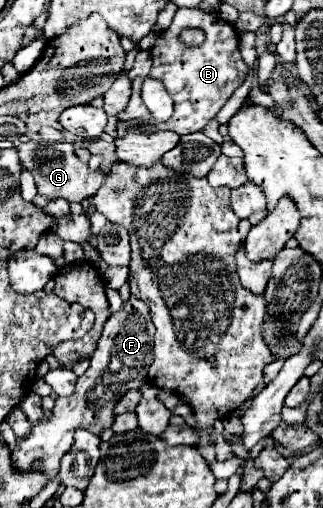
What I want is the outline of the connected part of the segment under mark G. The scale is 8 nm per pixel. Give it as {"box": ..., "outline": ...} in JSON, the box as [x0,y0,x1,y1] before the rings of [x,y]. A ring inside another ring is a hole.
{"box":[18,142,104,202],"outline":[[[22,142],[18,144],[18,154],[20,162],[24,168],[32,170],[38,192],[46,198],[64,198],[68,202],[82,202],[84,198],[90,198],[98,192],[98,188],[104,182],[104,172],[100,174],[98,170],[90,170],[88,164],[84,164],[76,154],[72,144],[48,144],[48,142]]]}

